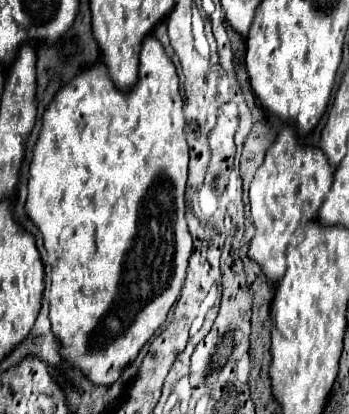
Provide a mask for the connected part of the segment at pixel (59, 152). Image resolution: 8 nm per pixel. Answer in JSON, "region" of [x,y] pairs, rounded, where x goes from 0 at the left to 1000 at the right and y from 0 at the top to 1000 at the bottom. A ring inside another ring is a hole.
{"region":[[[415,87],[404,101],[398,130],[398,193],[370,217],[341,217],[312,188],[307,159],[272,150],[266,159],[232,169],[203,198],[192,198],[140,246],[123,271],[123,304],[95,357],[95,382],[83,396],[83,473],[77,473],[77,517],[106,541],[123,565],[129,604],[152,652],[146,705],[140,705],[140,773],[158,816],[175,831],[186,870],[198,870],[221,894],[232,894],[266,928],[318,932],[347,899],[393,865],[410,831],[444,807],[444,797],[473,778],[479,754],[513,720],[513,705],[530,681],[536,633],[553,604],[547,565],[530,536],[530,444],[536,444],[536,396],[542,396],[542,353],[530,338],[530,285],[524,285],[524,242],[513,227],[513,193],[501,179],[496,150],[467,126],[467,111],[444,87]]]}

